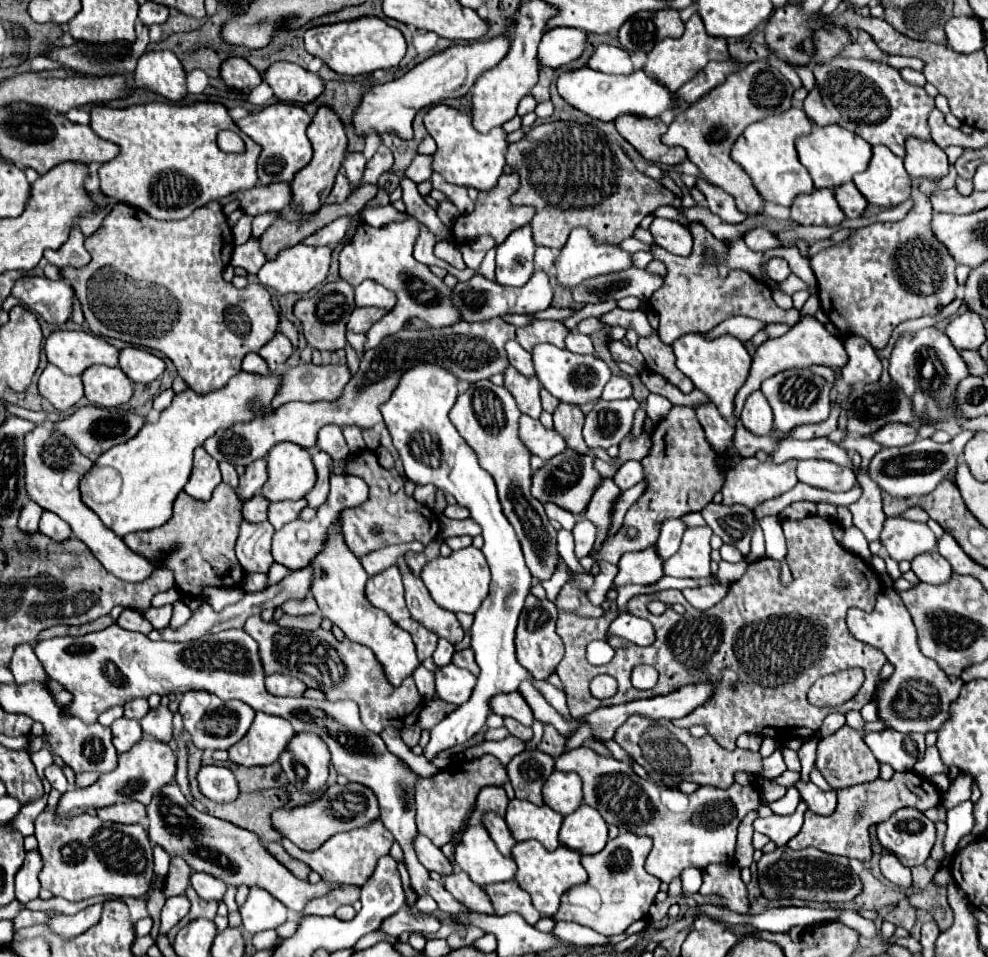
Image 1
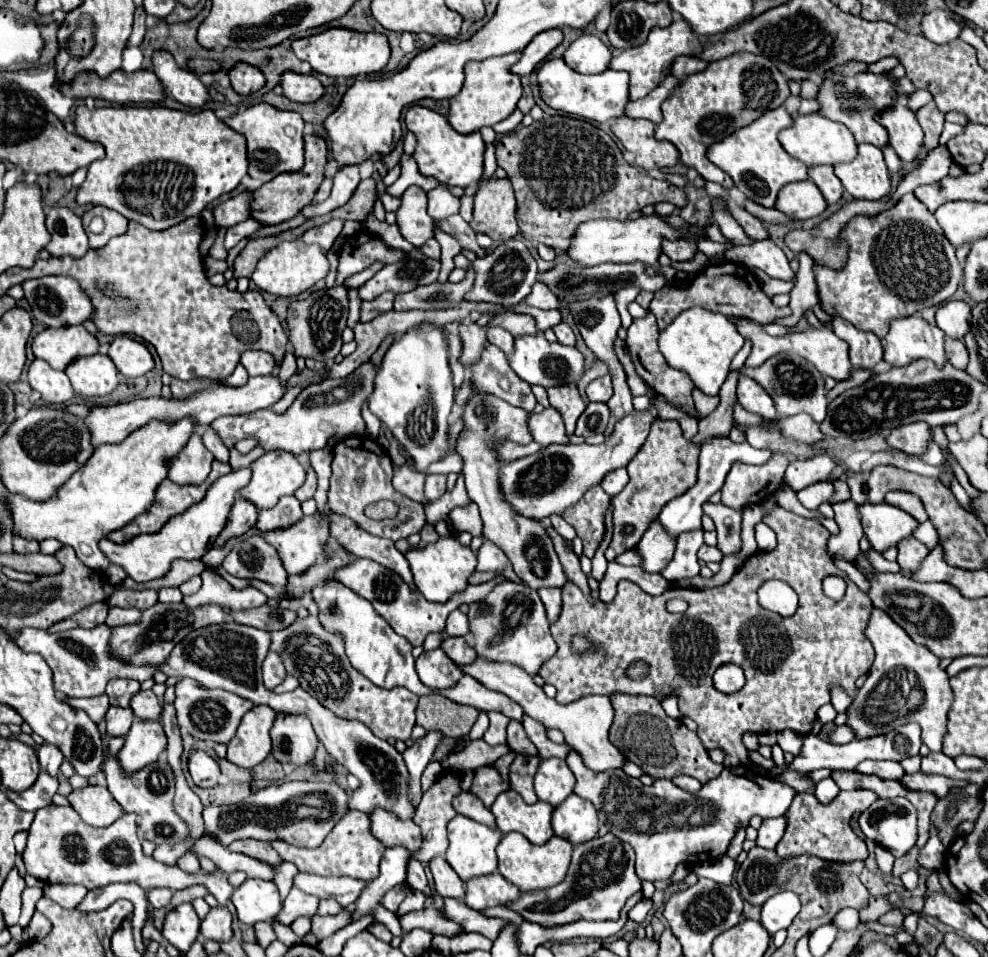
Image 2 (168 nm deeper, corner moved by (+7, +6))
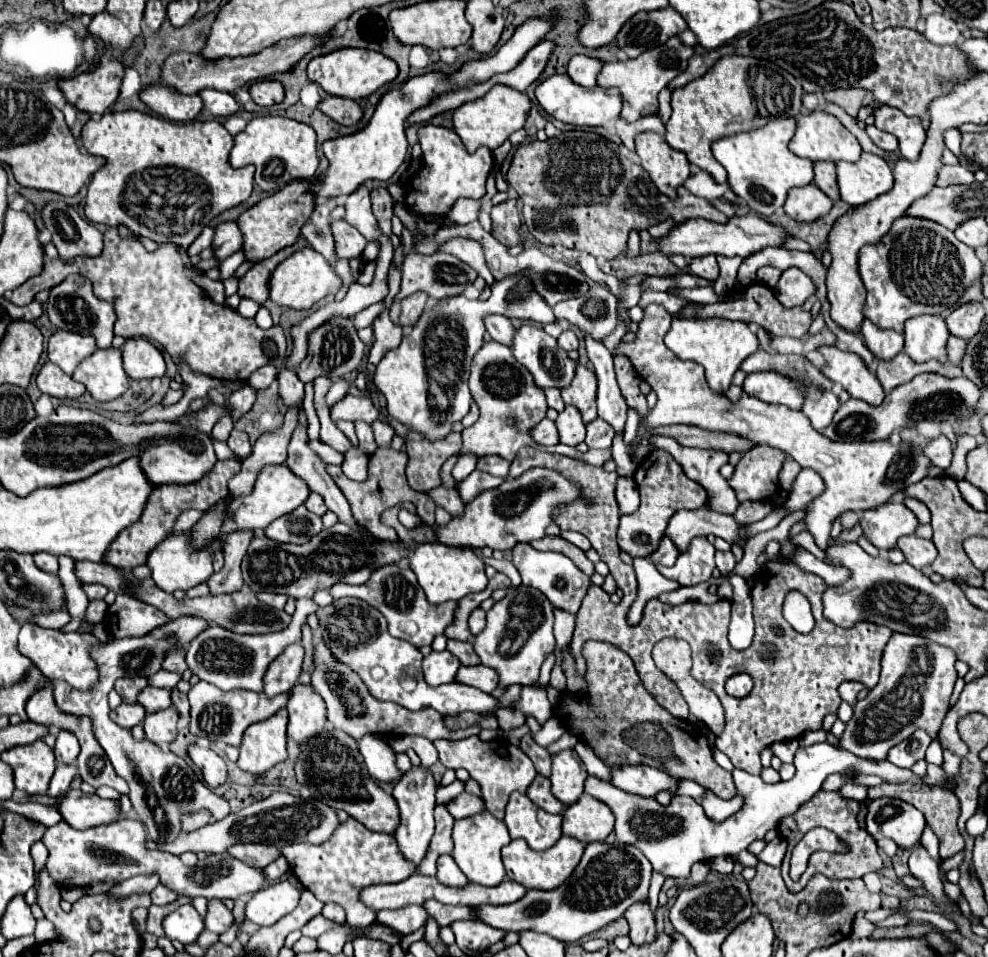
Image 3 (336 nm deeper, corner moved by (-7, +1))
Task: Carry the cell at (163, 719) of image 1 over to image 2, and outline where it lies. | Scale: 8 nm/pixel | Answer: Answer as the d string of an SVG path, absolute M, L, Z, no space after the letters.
M140 690L140 692L136 692L132 696L130 708L142 720L158 720L160 712L162 712L162 704L158 702L158 698L156 698L156 694L152 690Z

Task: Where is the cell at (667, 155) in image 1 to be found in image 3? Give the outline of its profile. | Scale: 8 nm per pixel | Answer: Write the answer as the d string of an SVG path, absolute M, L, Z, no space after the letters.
M646 131L636 135L636 153L640 155L640 165L656 183L656 187L674 197L676 189L684 185L690 177L690 163L682 151L674 151L662 135Z

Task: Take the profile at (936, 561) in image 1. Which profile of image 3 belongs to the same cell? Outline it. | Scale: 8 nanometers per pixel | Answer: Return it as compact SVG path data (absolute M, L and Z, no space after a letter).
M906 535L898 541L898 547L906 555L906 561L916 567L926 571L930 563L936 559L936 545L928 539L920 539L916 535Z

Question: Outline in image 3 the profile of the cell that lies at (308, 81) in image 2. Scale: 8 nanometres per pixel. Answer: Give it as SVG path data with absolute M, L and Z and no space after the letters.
M328 95L326 99L322 99L318 103L318 109L342 125L354 125L362 117L362 109L356 101L334 97L334 95Z

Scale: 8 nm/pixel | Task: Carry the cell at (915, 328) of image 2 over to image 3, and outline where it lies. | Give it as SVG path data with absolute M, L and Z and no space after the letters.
M920 315L920 317L908 319L904 335L906 335L904 351L910 355L912 361L926 363L936 359L944 365L948 363L946 339L950 337L950 331L942 317Z

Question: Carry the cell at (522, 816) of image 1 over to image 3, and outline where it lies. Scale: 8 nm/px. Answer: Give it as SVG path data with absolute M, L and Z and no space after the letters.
M522 793L510 795L504 823L512 839L526 839L526 843L534 851L550 849L562 837L562 831L560 831L562 815L560 813L552 815L552 813L546 813L544 809L538 809Z

